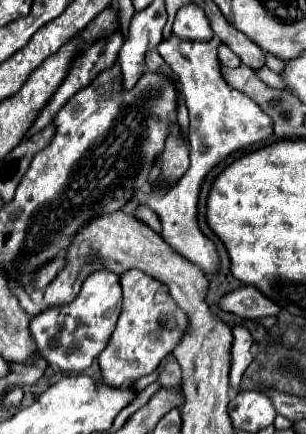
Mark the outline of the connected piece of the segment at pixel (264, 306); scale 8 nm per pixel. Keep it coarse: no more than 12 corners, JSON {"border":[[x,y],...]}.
{"border":[[256,287],[220,297],[218,307],[244,319],[278,315]]}

